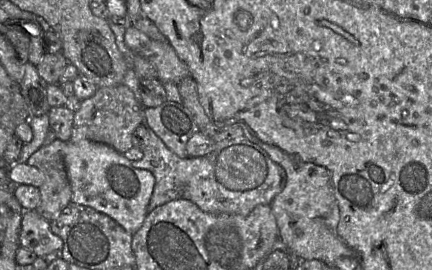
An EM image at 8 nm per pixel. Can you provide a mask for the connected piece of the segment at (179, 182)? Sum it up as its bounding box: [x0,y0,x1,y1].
[131,130,286,215]

